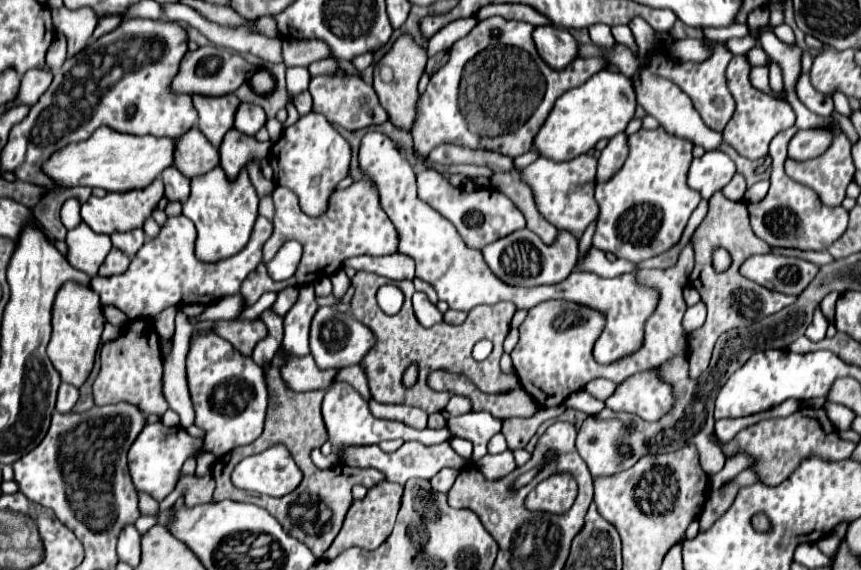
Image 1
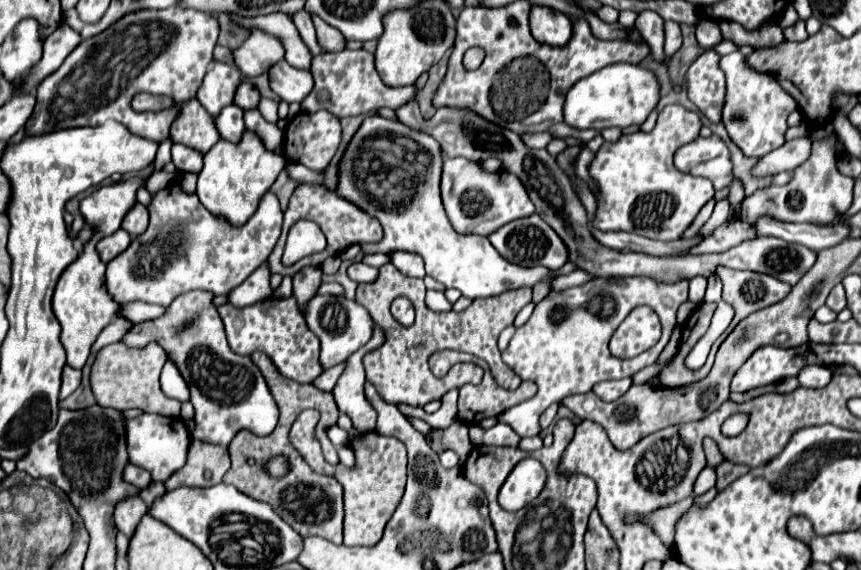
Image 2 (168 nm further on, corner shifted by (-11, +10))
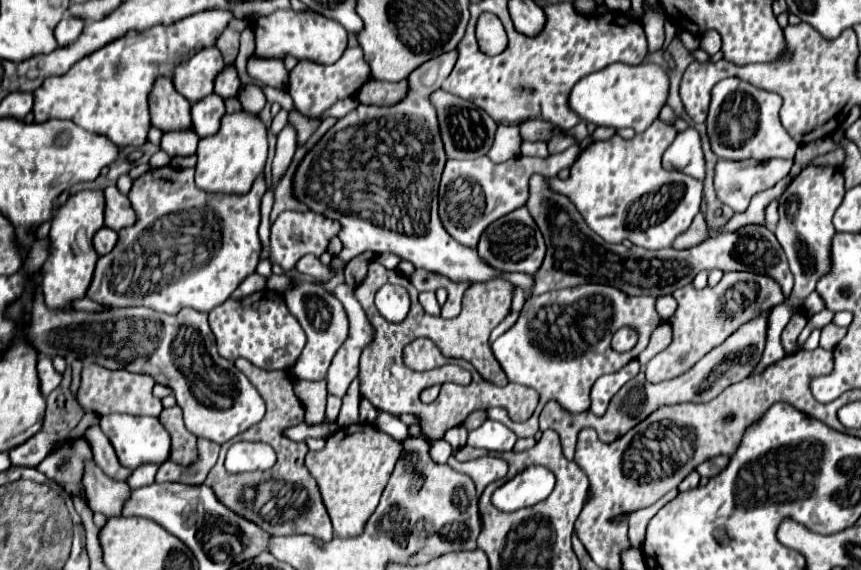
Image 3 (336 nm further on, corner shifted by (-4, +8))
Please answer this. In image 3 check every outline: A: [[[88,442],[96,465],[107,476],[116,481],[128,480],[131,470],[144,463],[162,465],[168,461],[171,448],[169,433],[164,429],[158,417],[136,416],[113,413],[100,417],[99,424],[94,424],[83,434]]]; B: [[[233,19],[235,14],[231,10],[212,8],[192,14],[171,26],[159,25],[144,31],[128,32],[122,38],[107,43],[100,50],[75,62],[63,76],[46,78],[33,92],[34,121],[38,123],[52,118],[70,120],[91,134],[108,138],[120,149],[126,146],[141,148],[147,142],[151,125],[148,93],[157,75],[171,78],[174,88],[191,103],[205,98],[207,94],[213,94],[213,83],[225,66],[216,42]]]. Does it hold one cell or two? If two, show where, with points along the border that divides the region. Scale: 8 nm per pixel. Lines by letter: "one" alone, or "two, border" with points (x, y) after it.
A: two, border (99, 424), (109, 440), (118, 462), (130, 471)
B: two, border (215, 45), (210, 45), (207, 48), (203, 47), (182, 61), (171, 72), (171, 77)

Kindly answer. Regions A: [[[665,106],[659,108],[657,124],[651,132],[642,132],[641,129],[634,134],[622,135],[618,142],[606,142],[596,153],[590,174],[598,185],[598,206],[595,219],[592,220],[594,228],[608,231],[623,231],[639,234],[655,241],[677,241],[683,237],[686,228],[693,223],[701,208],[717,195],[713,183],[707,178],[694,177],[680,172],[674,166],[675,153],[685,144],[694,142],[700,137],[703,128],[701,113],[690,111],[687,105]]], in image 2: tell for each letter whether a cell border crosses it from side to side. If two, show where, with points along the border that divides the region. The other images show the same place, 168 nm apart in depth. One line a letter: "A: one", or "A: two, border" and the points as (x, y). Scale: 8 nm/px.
A: one

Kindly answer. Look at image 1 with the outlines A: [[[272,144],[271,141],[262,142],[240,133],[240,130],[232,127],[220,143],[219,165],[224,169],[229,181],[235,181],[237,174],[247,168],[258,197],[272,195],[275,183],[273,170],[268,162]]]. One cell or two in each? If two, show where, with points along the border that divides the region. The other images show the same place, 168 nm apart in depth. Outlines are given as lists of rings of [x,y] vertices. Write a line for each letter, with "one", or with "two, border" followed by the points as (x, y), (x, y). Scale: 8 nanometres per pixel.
A: two, border (245, 167), (252, 160), (255, 160), (260, 165), (260, 172), (272, 181)

